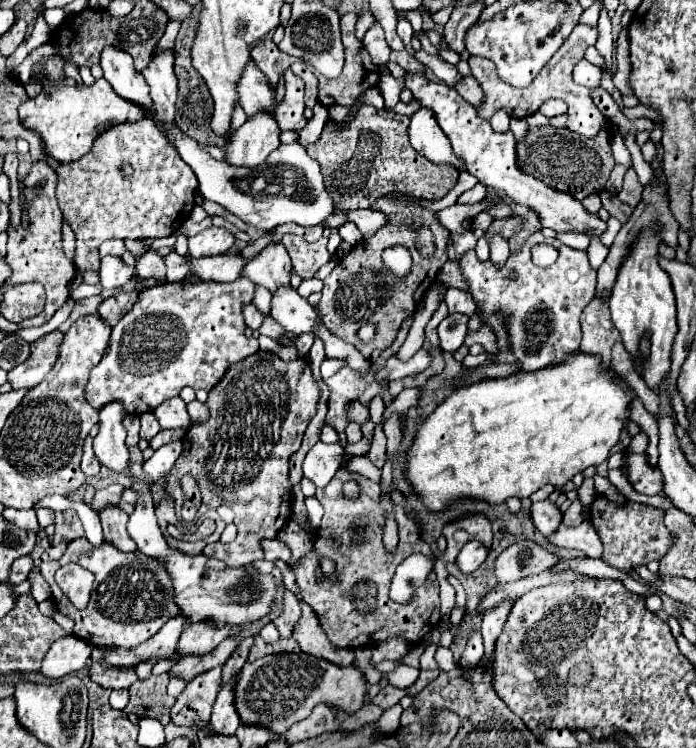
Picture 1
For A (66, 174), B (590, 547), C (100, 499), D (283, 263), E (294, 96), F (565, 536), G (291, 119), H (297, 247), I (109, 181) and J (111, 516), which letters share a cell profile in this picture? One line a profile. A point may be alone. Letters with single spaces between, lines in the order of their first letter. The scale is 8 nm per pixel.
A I
B F
C
D
E G
H
J

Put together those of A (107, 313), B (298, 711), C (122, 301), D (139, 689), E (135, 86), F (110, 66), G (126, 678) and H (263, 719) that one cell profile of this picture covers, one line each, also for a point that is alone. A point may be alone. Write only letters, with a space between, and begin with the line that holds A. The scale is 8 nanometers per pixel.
A C
B H
D
E F
G

